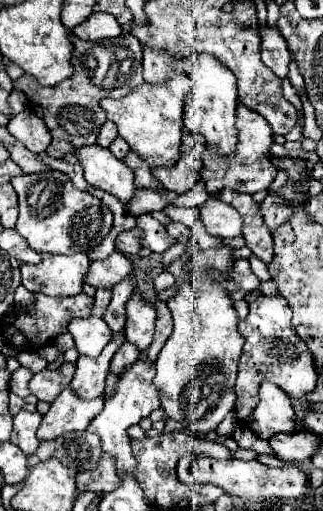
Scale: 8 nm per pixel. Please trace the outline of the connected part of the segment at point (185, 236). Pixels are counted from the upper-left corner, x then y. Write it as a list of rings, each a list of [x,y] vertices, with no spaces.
[[[170,223],[170,225],[166,227],[166,231],[168,231],[168,235],[174,237],[178,243],[186,243],[186,241],[190,239],[190,229],[186,229],[186,225],[182,225],[182,223]]]

